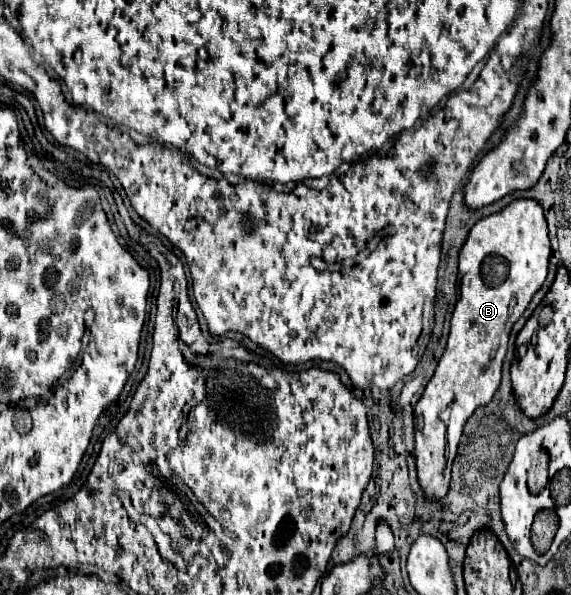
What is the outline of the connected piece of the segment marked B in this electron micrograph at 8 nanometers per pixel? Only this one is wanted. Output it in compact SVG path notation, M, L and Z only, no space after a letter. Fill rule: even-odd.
M512 200L502 212L496 212L496 214L490 214L478 220L466 244L462 246L460 266L458 266L460 268L458 302L456 302L456 308L450 320L450 336L448 336L446 352L438 360L434 376L430 378L424 394L414 406L414 458L416 458L416 474L418 474L420 488L424 492L424 498L436 498L436 500L444 498L448 492L448 482L450 482L450 478L444 478L442 474L446 468L446 458L444 458L446 424L438 418L438 412L452 404L452 420L450 420L448 430L452 432L452 456L454 456L466 420L472 416L472 412L478 406L488 404L500 386L502 360L504 360L506 346L508 346L508 334L514 322L520 318L520 314L530 304L532 296L542 288L546 274L548 274L548 258L550 258L548 226L546 226L544 210L536 200ZM512 300L516 300L514 310L510 310Z

